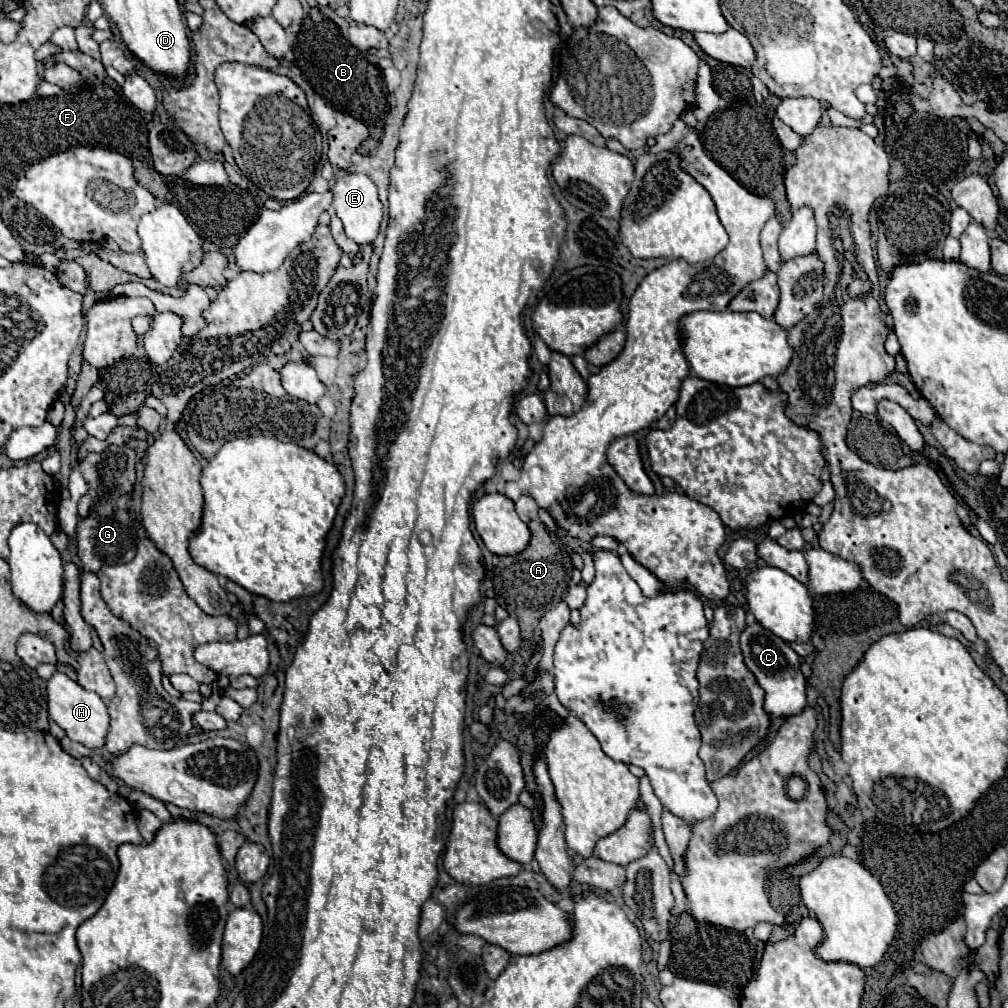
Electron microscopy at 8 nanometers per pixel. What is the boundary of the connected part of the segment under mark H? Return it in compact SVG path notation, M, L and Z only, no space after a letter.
M56 671L52 679L48 681L48 715L66 731L70 739L86 745L88 749L104 747L104 739L108 733L108 723L110 723L106 703L100 699L98 693L86 691L84 687L80 687L76 681L72 681L60 671Z

